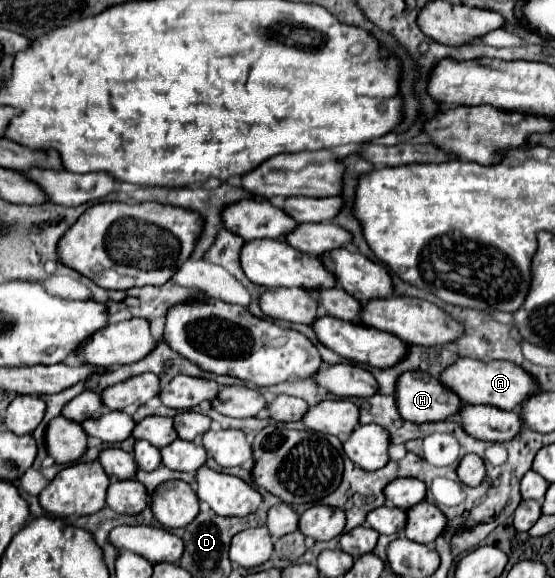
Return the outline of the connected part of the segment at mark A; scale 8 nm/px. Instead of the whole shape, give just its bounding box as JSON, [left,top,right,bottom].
[439,358,537,410]

